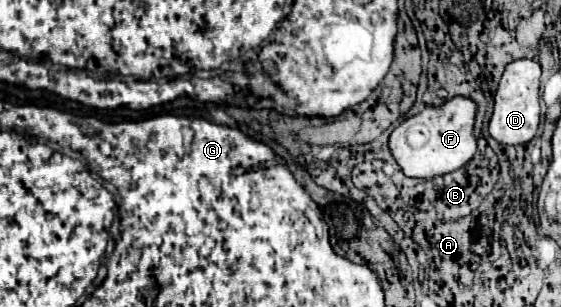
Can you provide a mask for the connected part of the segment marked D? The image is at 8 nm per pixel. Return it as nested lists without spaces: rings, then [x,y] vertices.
[[[513,60],[507,64],[499,88],[495,92],[495,106],[489,120],[489,134],[501,144],[529,142],[539,128],[539,80],[541,66],[535,60]]]

